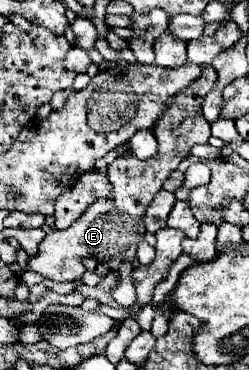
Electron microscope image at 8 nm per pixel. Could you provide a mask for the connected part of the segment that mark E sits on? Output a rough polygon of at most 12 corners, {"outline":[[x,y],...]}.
{"outline":[[212,65],[154,125],[158,155],[108,165],[110,199],[40,243],[28,269],[80,281],[136,259],[144,211],[198,143]]}

